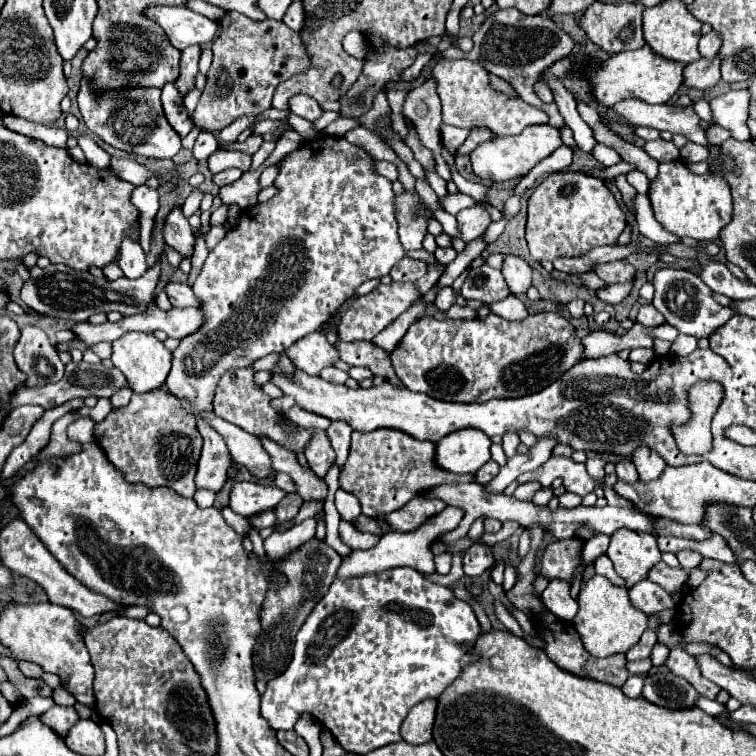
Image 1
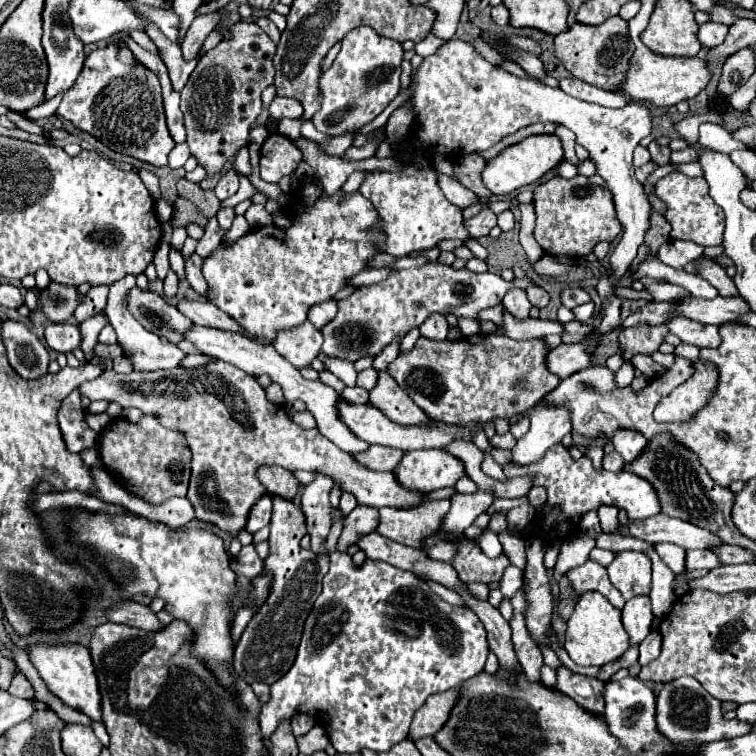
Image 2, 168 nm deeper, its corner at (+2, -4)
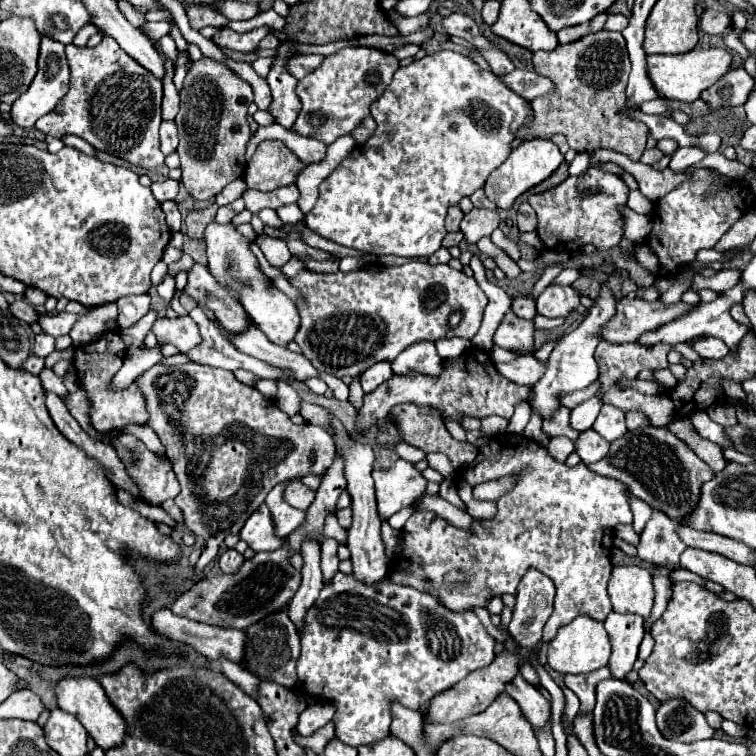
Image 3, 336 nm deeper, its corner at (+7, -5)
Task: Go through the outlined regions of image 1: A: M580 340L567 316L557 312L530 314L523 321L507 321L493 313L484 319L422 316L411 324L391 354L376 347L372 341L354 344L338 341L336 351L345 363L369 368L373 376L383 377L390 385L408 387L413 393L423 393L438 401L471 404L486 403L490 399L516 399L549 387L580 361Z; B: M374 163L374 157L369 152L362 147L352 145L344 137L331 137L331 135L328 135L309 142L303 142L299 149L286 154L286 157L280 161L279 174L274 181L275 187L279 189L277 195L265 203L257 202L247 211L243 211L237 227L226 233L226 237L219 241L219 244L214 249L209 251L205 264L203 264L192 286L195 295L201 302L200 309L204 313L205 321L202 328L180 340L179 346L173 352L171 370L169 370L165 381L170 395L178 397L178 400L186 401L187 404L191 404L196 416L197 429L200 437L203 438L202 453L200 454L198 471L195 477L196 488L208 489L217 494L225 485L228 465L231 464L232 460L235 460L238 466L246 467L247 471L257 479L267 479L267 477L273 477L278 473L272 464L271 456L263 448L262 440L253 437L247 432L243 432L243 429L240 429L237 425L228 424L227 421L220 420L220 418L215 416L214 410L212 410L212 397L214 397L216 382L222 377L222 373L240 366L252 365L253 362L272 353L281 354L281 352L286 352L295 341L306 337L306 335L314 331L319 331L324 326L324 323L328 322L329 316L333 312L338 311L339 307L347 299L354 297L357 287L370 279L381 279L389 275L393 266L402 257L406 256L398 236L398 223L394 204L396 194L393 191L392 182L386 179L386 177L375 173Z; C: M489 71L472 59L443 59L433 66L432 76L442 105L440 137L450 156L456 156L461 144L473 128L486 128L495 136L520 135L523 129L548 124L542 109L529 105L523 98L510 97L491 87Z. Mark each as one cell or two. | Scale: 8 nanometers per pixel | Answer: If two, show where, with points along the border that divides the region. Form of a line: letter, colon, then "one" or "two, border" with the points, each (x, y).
A: two, border (390, 354), (389, 358), (394, 373), (402, 385)
B: two, border (211, 410), (204, 417), (221, 435), (232, 459)
C: two, border (442, 124), (446, 123), (470, 129)

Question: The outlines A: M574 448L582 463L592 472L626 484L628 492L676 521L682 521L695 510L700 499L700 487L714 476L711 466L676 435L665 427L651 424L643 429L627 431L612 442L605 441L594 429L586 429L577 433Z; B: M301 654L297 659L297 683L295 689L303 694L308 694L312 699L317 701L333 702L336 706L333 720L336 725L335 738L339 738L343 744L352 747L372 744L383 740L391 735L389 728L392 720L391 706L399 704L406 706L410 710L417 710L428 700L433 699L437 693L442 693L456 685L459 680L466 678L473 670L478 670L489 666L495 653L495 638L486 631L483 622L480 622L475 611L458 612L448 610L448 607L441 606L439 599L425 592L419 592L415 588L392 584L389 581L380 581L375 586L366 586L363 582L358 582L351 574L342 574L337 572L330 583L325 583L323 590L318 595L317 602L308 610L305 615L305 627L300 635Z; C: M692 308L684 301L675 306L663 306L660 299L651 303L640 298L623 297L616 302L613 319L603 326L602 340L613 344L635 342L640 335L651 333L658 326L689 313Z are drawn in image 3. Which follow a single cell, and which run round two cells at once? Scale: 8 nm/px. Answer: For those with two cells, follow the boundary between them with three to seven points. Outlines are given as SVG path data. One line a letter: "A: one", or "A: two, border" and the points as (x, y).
A: two, border (609, 442), (607, 452), (597, 461), (587, 465)
B: one
C: one

